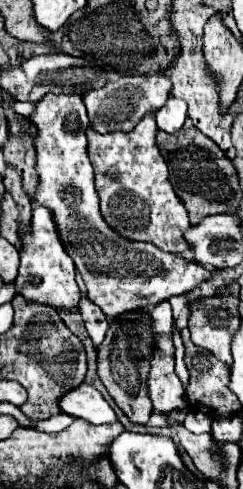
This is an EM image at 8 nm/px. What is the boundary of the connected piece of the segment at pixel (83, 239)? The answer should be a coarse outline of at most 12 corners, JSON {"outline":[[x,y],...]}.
{"outline":[[45,94],[35,202],[107,316],[211,270],[103,220],[81,96]]}

